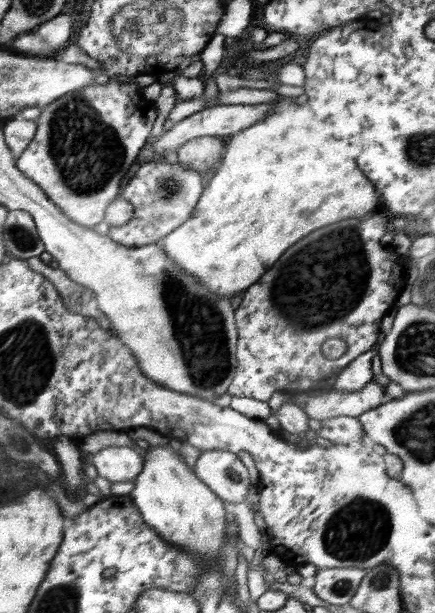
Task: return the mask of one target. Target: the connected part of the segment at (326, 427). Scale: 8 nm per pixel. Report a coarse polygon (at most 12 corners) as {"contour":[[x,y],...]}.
{"contour":[[356,417],[321,420],[318,436],[333,444],[363,441]]}

